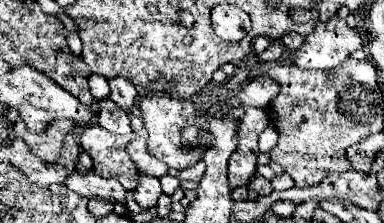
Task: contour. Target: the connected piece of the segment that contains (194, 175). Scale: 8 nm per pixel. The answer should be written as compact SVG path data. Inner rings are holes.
M202 160L198 161L192 168L179 172L180 180L193 181L199 183L205 171L205 164Z

